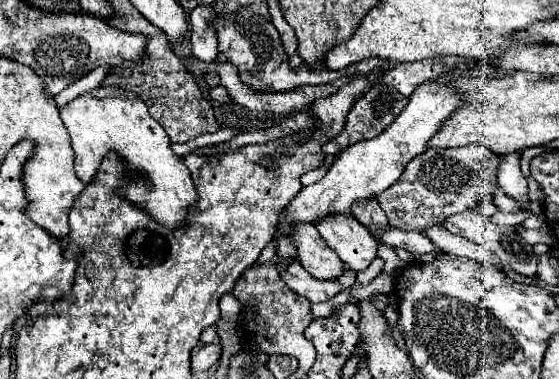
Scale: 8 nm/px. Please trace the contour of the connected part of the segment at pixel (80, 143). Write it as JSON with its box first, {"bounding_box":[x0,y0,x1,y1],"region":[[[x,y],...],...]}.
{"bounding_box":[61,86,199,230],"region":[[[99,86],[63,106],[61,120],[73,140],[75,174],[81,182],[91,184],[103,158],[115,148],[127,170],[127,184],[119,186],[117,192],[139,210],[147,210],[153,220],[169,230],[183,228],[187,224],[185,218],[189,206],[199,198],[191,172],[183,166],[183,158],[171,150],[169,136],[159,122],[149,116],[147,106],[139,96],[119,90],[117,86]]]}

